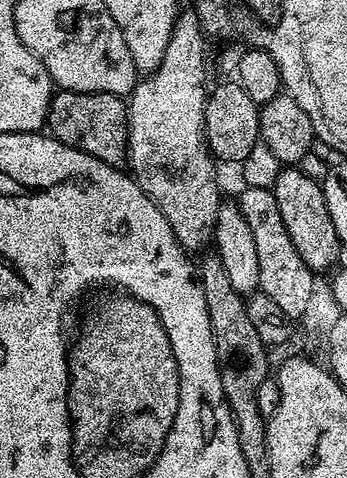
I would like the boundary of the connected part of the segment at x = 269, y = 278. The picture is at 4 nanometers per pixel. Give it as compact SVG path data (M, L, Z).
M262 187L241 188L238 204L242 215L246 215L246 223L254 234L254 243L258 251L258 275L260 276L259 292L270 295L282 311L293 319L303 318L309 304L313 270L302 263L302 255L290 243L290 234L286 231L286 223L282 223L282 214L278 212L278 199L274 199L271 189Z

